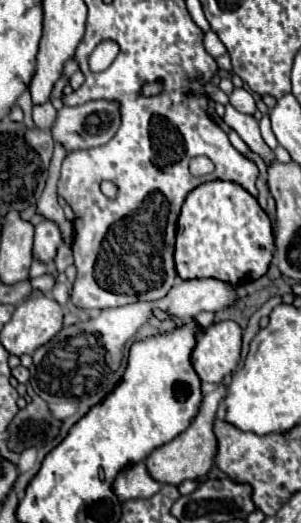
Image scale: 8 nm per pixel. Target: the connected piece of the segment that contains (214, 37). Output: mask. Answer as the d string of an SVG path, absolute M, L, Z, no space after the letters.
M208 32L206 34L206 38L204 38L204 46L206 46L206 50L210 52L210 56L214 56L214 58L218 58L218 56L222 56L224 52L226 52L226 46L220 42L220 38L218 38L218 34L216 32Z

